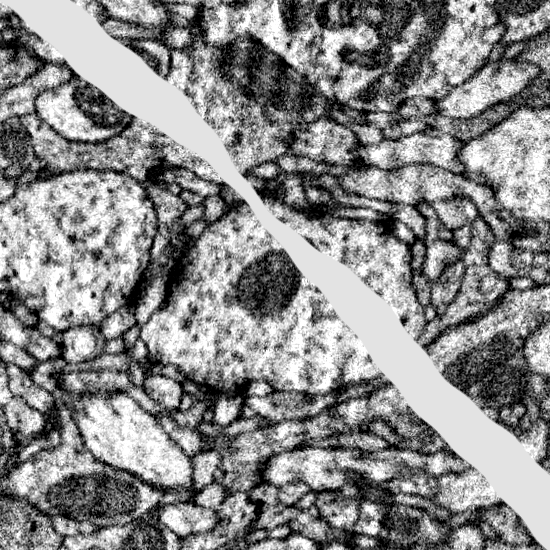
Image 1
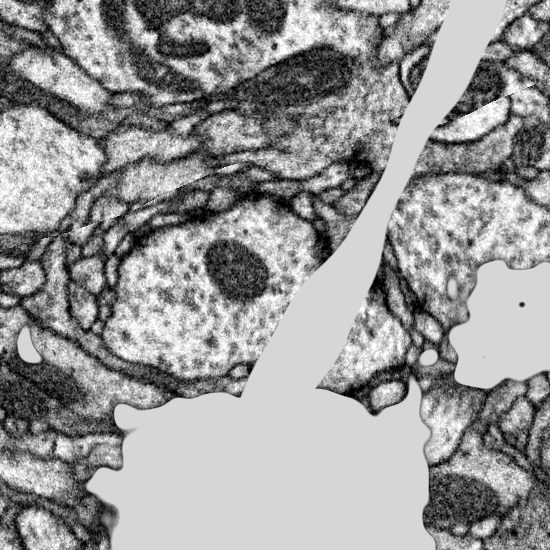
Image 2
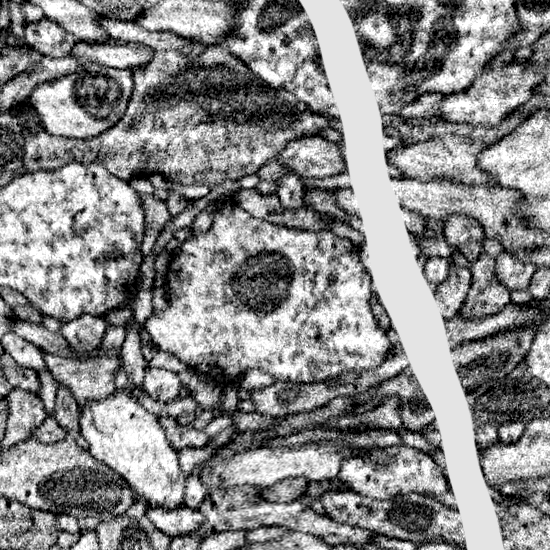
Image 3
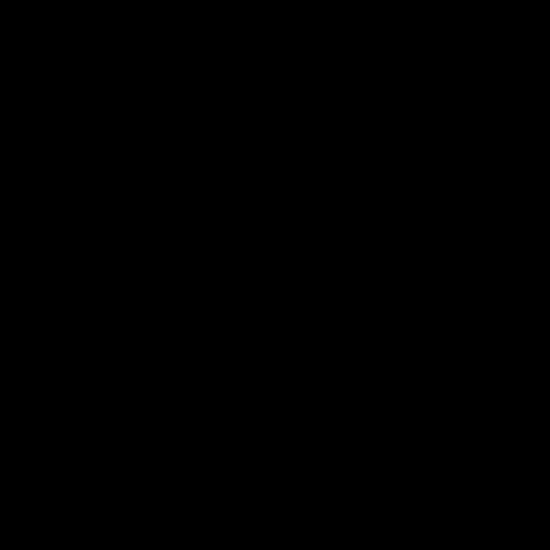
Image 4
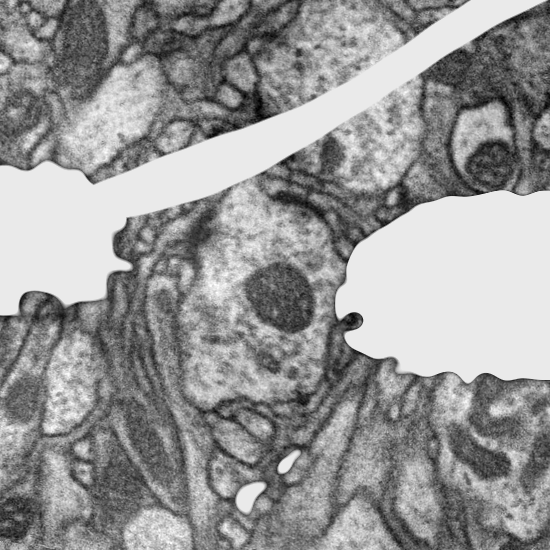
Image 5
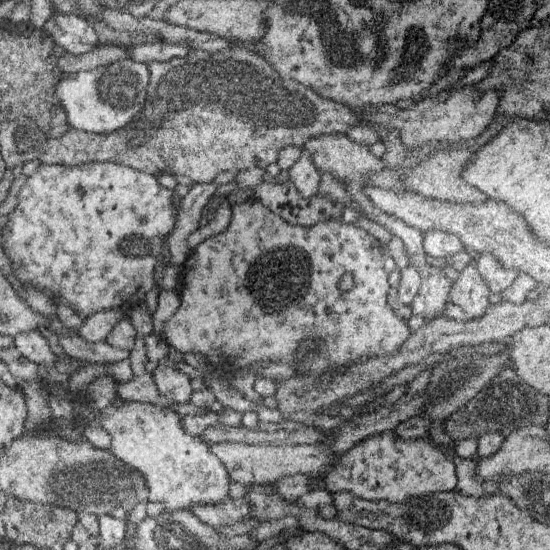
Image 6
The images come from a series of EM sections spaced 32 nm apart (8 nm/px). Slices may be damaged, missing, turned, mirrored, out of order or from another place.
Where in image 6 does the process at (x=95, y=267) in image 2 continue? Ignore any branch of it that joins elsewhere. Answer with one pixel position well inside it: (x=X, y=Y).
(x=411, y=281)

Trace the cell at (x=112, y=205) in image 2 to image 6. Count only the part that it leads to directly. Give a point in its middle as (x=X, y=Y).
(x=438, y=245)

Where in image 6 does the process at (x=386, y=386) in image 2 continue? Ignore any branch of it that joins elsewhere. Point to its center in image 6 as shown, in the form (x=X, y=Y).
(x=173, y=384)

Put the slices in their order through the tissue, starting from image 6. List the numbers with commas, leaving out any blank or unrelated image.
6, 5, 3, 1, 2

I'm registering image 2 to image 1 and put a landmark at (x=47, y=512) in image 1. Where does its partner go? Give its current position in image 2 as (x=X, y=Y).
(x=499, y=516)

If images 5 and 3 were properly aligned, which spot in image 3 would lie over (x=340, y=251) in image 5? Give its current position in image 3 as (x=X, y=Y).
(x=204, y=233)

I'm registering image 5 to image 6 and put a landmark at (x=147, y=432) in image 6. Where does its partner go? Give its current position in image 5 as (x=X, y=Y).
(x=128, y=104)

